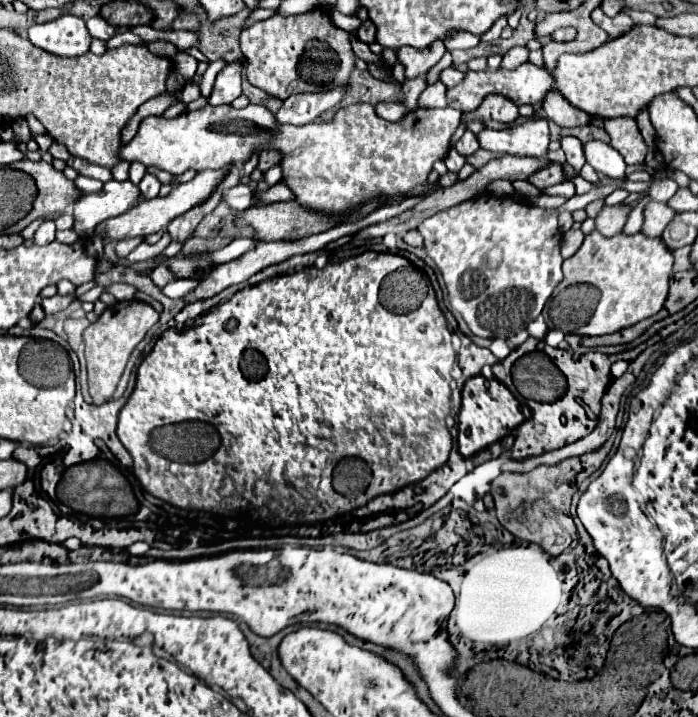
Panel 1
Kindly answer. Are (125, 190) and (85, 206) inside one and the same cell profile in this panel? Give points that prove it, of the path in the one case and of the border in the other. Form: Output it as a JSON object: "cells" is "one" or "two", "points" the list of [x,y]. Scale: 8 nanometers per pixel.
{"cells":"one","points":[[105,199]]}

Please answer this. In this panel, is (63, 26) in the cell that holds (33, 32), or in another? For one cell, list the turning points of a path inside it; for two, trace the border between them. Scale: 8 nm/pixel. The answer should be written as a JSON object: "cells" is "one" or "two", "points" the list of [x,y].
{"cells":"one","points":[[48,30]]}

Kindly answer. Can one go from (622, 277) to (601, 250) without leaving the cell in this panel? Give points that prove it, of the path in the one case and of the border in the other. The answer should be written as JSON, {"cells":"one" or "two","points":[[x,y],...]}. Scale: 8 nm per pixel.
{"cells":"one","points":[[619,280]]}

